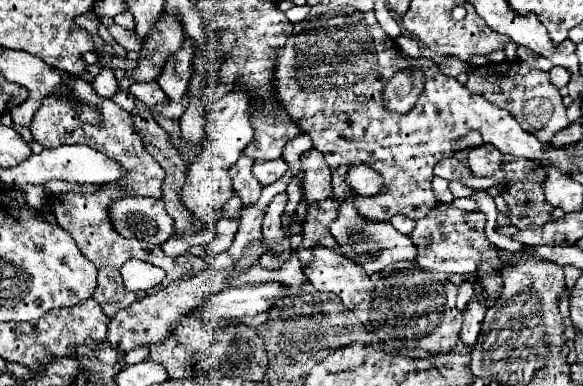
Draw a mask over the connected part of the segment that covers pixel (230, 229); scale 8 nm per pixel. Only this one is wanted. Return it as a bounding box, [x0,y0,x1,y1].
[209,218,239,256]

